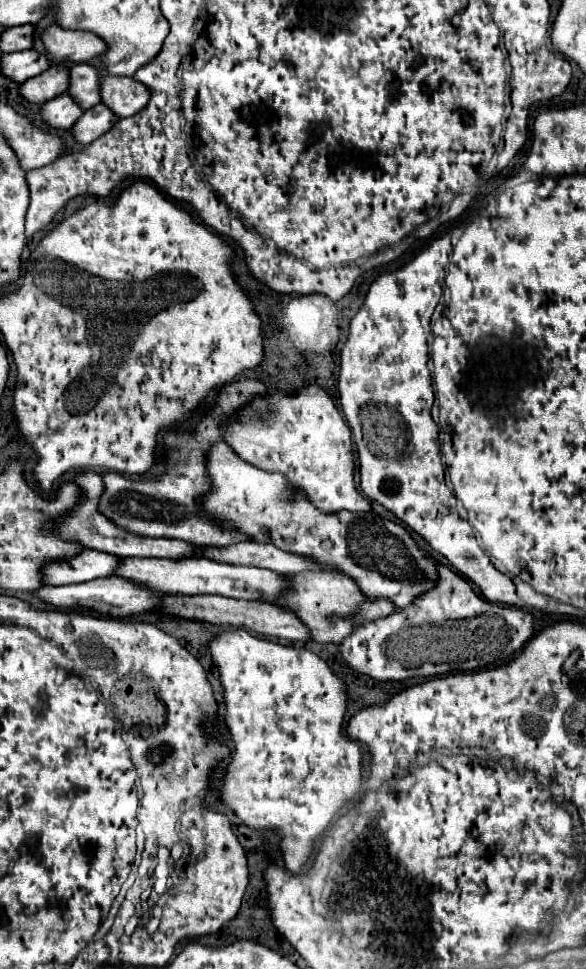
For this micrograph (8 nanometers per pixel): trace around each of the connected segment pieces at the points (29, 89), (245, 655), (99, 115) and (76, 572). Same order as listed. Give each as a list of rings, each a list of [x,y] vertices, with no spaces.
[[[49,67],[47,71],[27,79],[19,87],[19,95],[29,103],[47,103],[69,87],[69,73],[63,67]]]
[[[245,629],[219,634],[215,641],[211,641],[211,653],[221,673],[227,703],[225,719],[235,743],[231,765],[225,775],[223,801],[245,825],[256,830],[277,832],[285,867],[299,873],[301,865],[311,855],[313,841],[325,833],[341,805],[359,795],[361,787],[361,749],[355,741],[343,737],[341,733],[341,723],[347,709],[345,685],[327,667],[327,663],[311,651],[299,651],[263,641],[249,635]]]
[[[95,105],[89,111],[85,111],[79,121],[71,127],[71,135],[79,145],[89,145],[103,133],[107,133],[119,119],[105,107],[105,105]]]
[[[87,549],[87,553],[79,553],[79,557],[71,557],[71,561],[47,561],[47,565],[43,565],[41,577],[43,585],[85,583],[113,575],[117,565],[119,557]]]

